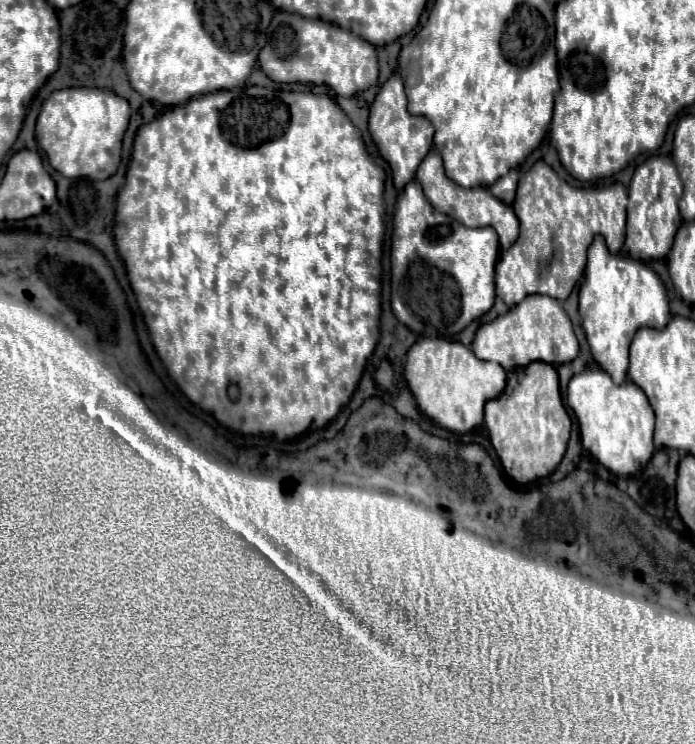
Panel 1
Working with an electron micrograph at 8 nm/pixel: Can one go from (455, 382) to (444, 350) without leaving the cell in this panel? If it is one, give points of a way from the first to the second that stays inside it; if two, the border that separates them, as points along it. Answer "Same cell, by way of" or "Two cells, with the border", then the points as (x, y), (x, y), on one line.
Same cell, by way of (440, 369)

